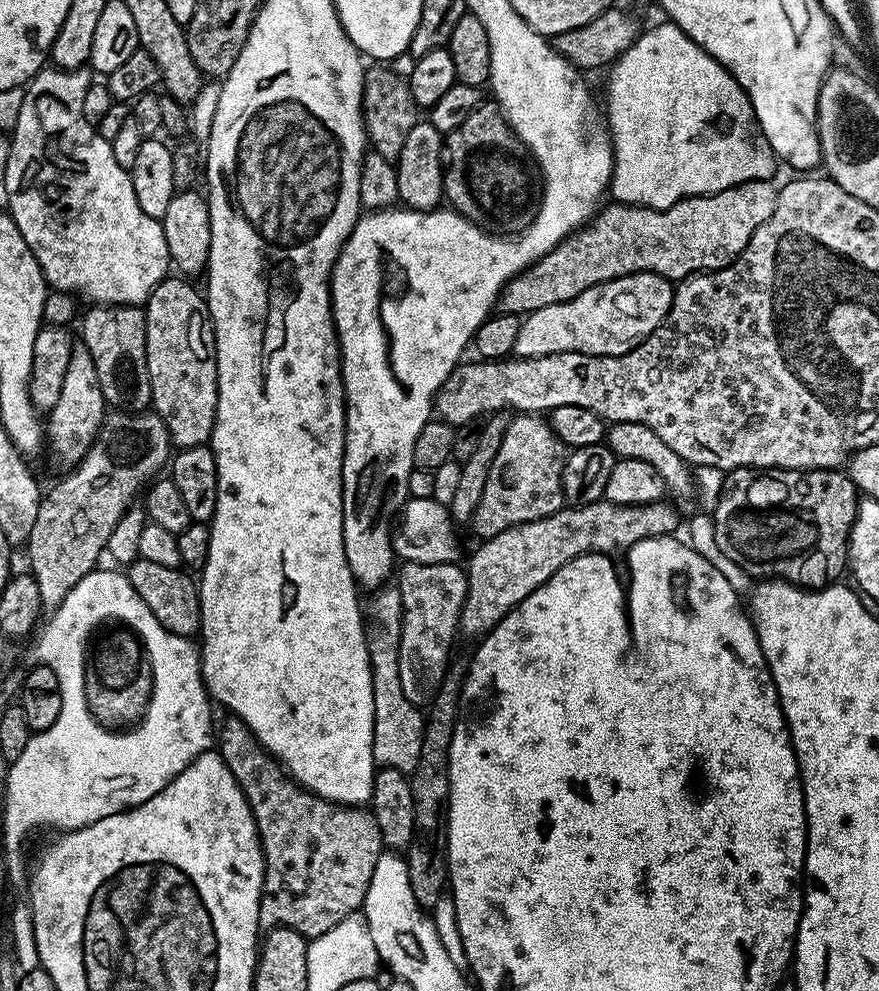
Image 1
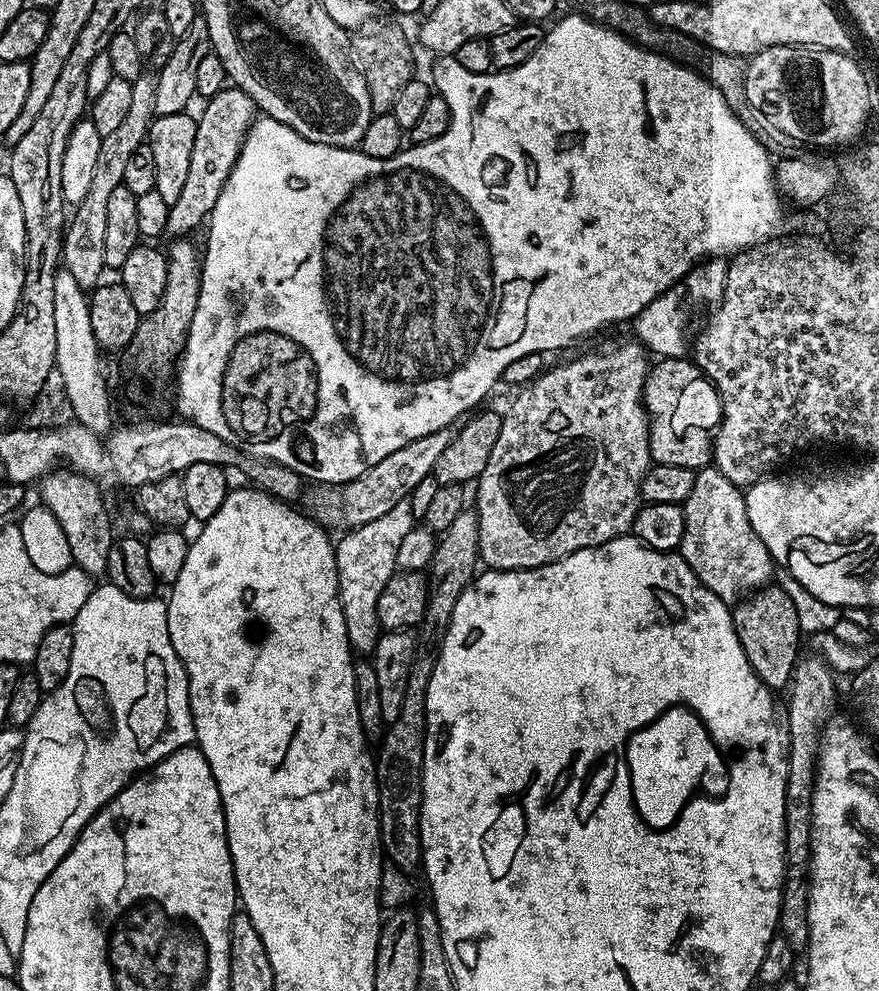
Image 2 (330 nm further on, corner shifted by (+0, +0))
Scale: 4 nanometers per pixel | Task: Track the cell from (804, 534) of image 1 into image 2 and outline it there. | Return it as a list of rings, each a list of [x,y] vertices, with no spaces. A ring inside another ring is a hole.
[[[765,586],[741,599],[732,612],[732,625],[750,666],[759,674],[761,682],[767,688],[779,690],[789,687],[796,661],[802,652],[800,616],[796,613],[795,602],[782,589],[772,587]]]

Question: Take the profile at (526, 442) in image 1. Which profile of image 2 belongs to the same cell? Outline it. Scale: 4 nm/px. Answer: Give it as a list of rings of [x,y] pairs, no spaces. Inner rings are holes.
[[[631,342],[632,344],[620,344],[617,348],[608,348],[605,352],[588,352],[585,356],[576,356],[573,360],[568,360],[565,364],[560,364],[557,368],[549,367],[547,370],[540,373],[531,384],[521,387],[520,392],[512,400],[512,405],[509,406],[508,412],[503,413],[504,421],[502,422],[502,431],[498,433],[498,442],[494,442],[494,450],[490,454],[490,459],[486,462],[486,470],[482,470],[479,480],[475,481],[474,489],[476,488],[476,505],[474,511],[478,518],[478,542],[480,543],[479,559],[484,560],[489,569],[509,572],[510,570],[522,570],[523,568],[537,568],[543,564],[553,564],[556,560],[566,558],[570,554],[574,554],[578,550],[586,550],[587,548],[596,548],[600,544],[610,542],[619,536],[627,536],[632,531],[632,523],[638,514],[640,505],[640,483],[642,478],[648,473],[648,469],[652,467],[654,461],[650,450],[648,449],[648,414],[644,410],[644,383],[648,377],[648,369],[650,367],[650,356],[643,344],[639,342]]]

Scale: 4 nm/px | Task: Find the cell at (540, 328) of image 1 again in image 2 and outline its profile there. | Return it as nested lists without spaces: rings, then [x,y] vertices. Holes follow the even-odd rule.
[[[449,426],[434,434],[426,434],[414,442],[406,442],[406,446],[394,450],[394,454],[386,454],[382,462],[374,462],[370,470],[358,474],[358,478],[346,482],[342,487],[311,487],[311,491],[309,489],[303,493],[303,511],[325,530],[361,528],[382,518],[382,514],[390,514],[390,510],[394,510],[398,502],[411,496],[414,486],[418,486],[422,478],[432,475],[432,467],[434,462],[438,462],[438,454],[442,454],[442,450],[450,446],[455,433],[456,428]]]

